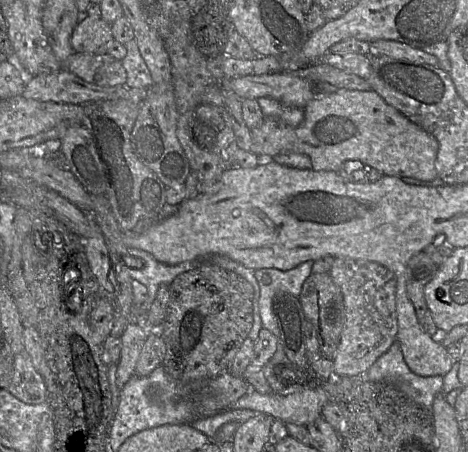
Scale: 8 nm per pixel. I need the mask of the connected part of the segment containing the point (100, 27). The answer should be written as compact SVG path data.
M87 16L75 26L70 43L75 52L104 54L111 40L111 24L101 17Z

